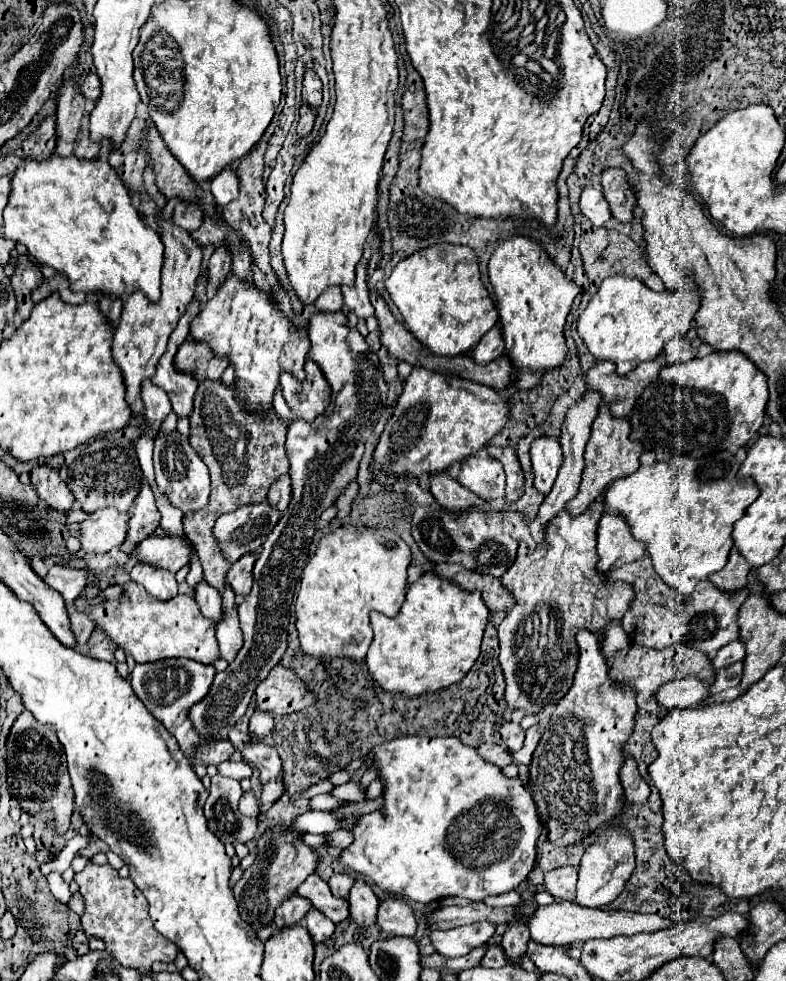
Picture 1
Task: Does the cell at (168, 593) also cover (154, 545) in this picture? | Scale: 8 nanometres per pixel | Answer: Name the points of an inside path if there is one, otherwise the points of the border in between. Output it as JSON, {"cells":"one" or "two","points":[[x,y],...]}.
{"cells":"two","points":[[129,566],[135,565],[137,564],[137,562],[140,562],[143,564],[150,564],[152,567],[157,567],[175,573]]}

